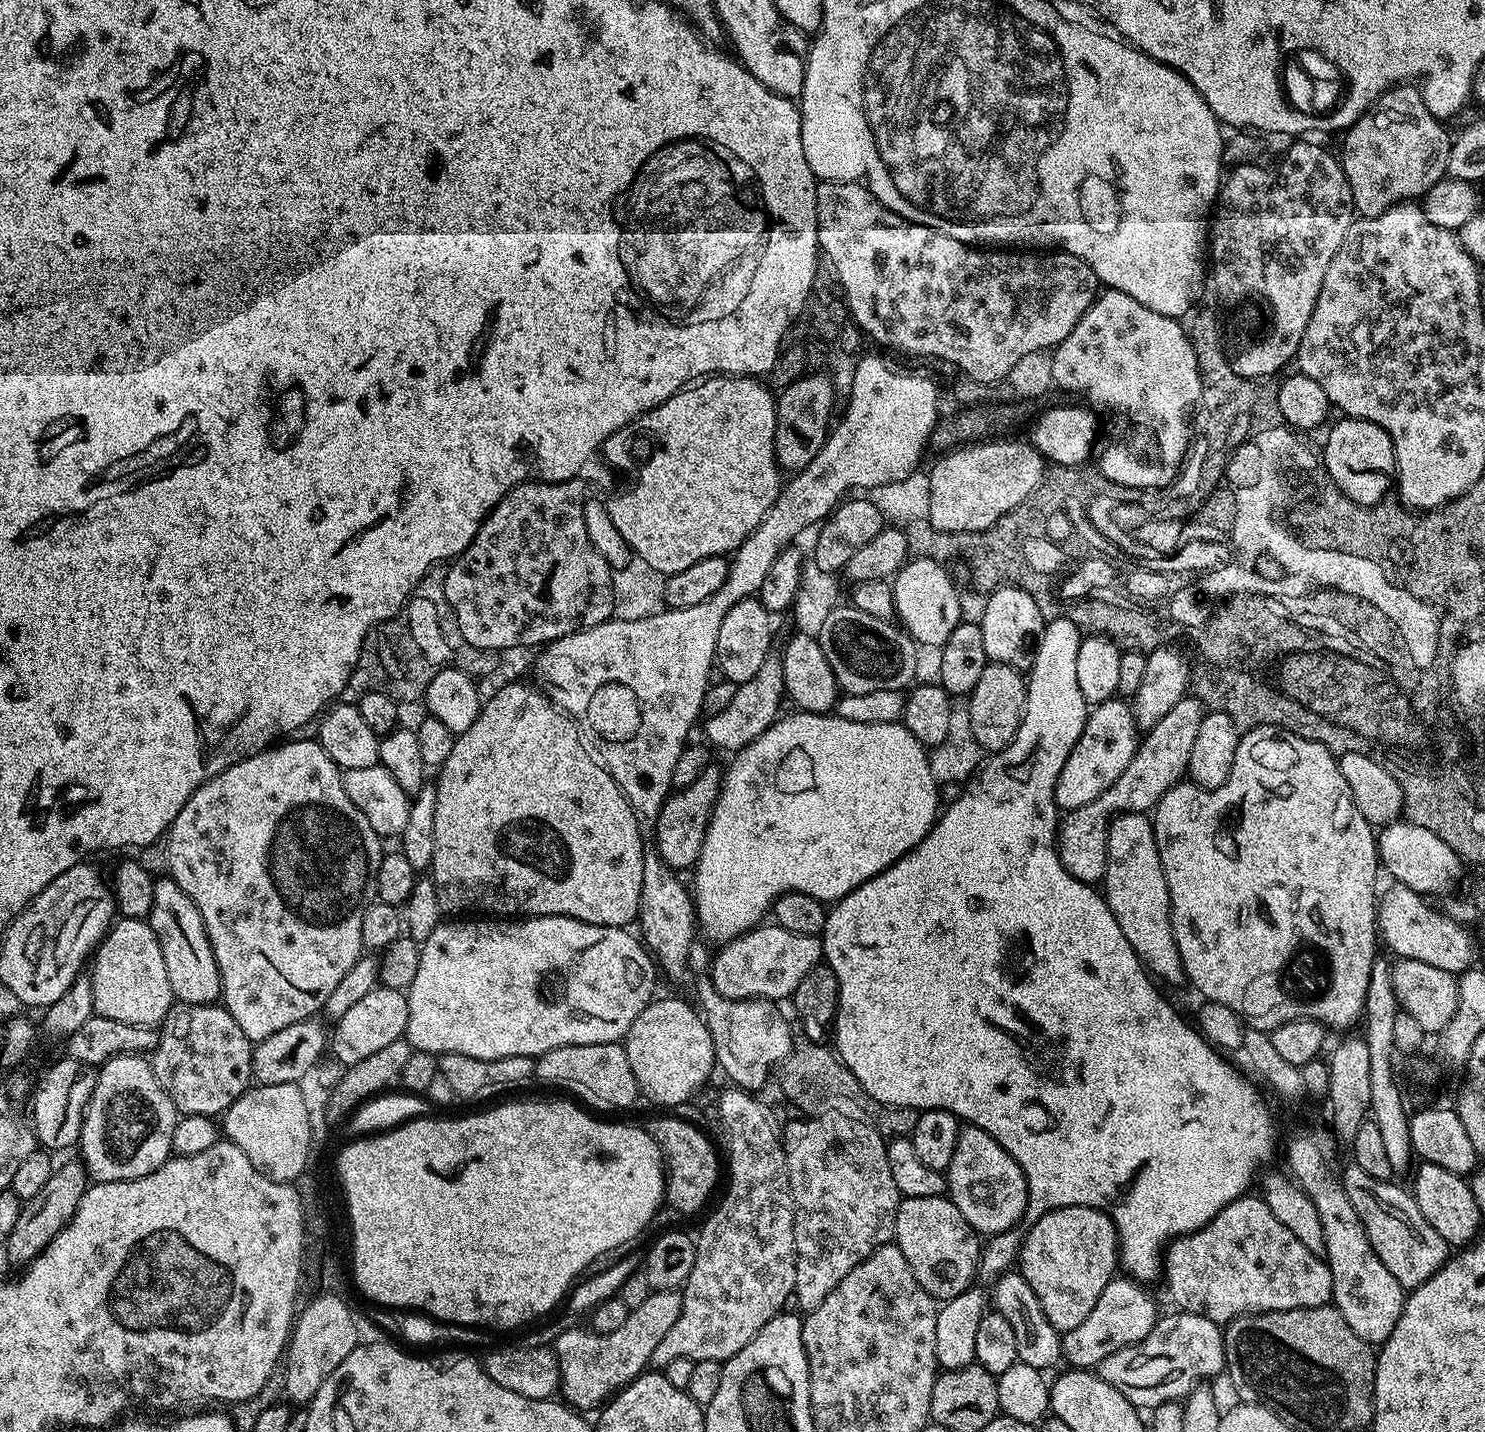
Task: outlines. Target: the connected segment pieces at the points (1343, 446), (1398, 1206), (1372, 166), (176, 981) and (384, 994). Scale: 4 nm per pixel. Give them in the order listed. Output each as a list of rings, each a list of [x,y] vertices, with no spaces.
[[[1340,418],[1340,421],[1328,432],[1328,441],[1324,444],[1322,459],[1334,482],[1355,502],[1375,506],[1385,499],[1384,496],[1394,484],[1396,459],[1390,434],[1374,422]]]
[[[1355,1162],[1349,1163],[1349,1168],[1345,1170],[1344,1176],[1342,1175],[1342,1187],[1346,1190],[1346,1198],[1350,1198],[1350,1206],[1354,1206],[1354,1210],[1366,1230],[1366,1238],[1370,1242],[1374,1254],[1378,1254],[1378,1258],[1382,1258],[1382,1266],[1386,1266],[1386,1270],[1390,1270],[1390,1274],[1394,1274],[1394,1278],[1398,1278],[1398,1282],[1403,1288],[1411,1290],[1418,1287],[1444,1265],[1450,1255],[1450,1246],[1441,1238],[1438,1230],[1434,1230],[1434,1226],[1430,1226],[1430,1222],[1426,1222],[1426,1218],[1422,1218],[1422,1210],[1418,1210],[1416,1200],[1407,1187],[1399,1188],[1396,1182],[1370,1178]]]
[[[1405,82],[1381,94],[1375,105],[1357,118],[1344,136],[1340,165],[1352,191],[1352,206],[1360,216],[1377,216],[1395,204],[1416,202],[1445,178],[1450,158],[1450,132],[1426,106],[1419,87]]]
[[[171,878],[154,879],[154,904],[146,918],[162,946],[162,959],[166,962],[166,975],[170,978],[173,997],[182,1004],[214,1004],[221,999],[220,971],[202,922],[198,906]]]
[[[378,986],[366,994],[366,998],[355,1002],[346,1014],[335,1021],[330,1032],[330,1052],[333,1052],[344,1066],[362,1062],[362,1058],[370,1058],[382,1046],[390,1046],[390,1042],[401,1039],[408,1021],[408,998],[401,989]]]

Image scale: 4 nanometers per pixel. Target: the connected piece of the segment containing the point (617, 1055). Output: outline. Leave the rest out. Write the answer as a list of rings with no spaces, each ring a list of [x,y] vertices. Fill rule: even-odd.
[[[620,1042],[558,1046],[554,1050],[543,1052],[535,1061],[534,1076],[544,1084],[553,1084],[554,1087],[565,1088],[568,1092],[580,1092],[579,1099],[589,1109],[599,1110],[604,1114],[612,1114],[608,1112],[615,1108],[630,1107],[636,1096],[641,1095],[640,1084],[634,1078],[634,1070],[630,1070],[630,1058]]]

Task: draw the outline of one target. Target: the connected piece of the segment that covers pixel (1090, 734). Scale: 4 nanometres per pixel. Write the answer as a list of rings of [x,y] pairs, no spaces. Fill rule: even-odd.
[[[1113,698],[1095,705],[1089,711],[1082,738],[1078,738],[1074,750],[1070,750],[1070,758],[1066,758],[1066,766],[1062,766],[1062,774],[1058,774],[1057,809],[1071,810],[1086,806],[1086,802],[1094,802],[1094,798],[1110,790],[1110,786],[1122,778],[1122,770],[1130,766],[1137,747],[1138,729],[1131,703],[1124,698]]]

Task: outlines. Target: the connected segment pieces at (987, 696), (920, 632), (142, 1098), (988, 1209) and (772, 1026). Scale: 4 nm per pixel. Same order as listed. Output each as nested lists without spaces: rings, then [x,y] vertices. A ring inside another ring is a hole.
[[[989,662],[978,678],[978,686],[967,697],[966,715],[970,730],[981,750],[988,754],[1001,752],[1002,749],[1018,734],[1020,720],[1024,716],[1024,700],[1028,697],[1026,676],[1021,669],[1012,668],[1009,664]]]
[[[917,556],[909,559],[891,581],[899,623],[917,645],[924,647],[925,644],[933,650],[943,648],[946,638],[950,638],[962,622],[960,596],[951,574],[944,568],[947,567],[939,560]]]
[[[140,1054],[110,1056],[99,1065],[94,1094],[84,1111],[78,1141],[79,1159],[93,1181],[105,1184],[142,1178],[157,1172],[173,1155],[172,1139],[178,1113],[158,1086],[151,1063]]]
[[[976,1124],[961,1127],[958,1134],[958,1146],[954,1146],[954,1158],[950,1158],[946,1173],[946,1195],[975,1232],[985,1237],[1016,1228],[1030,1208],[1028,1183],[1018,1162]]]
[[[704,987],[699,990],[700,1010],[707,1029],[710,1030],[712,1045],[715,1048],[717,1065],[724,1070],[735,1087],[744,1091],[758,1092],[767,1085],[770,1070],[789,1056],[795,1045],[792,1030],[777,1003],[769,1000],[726,999],[724,996]]]

